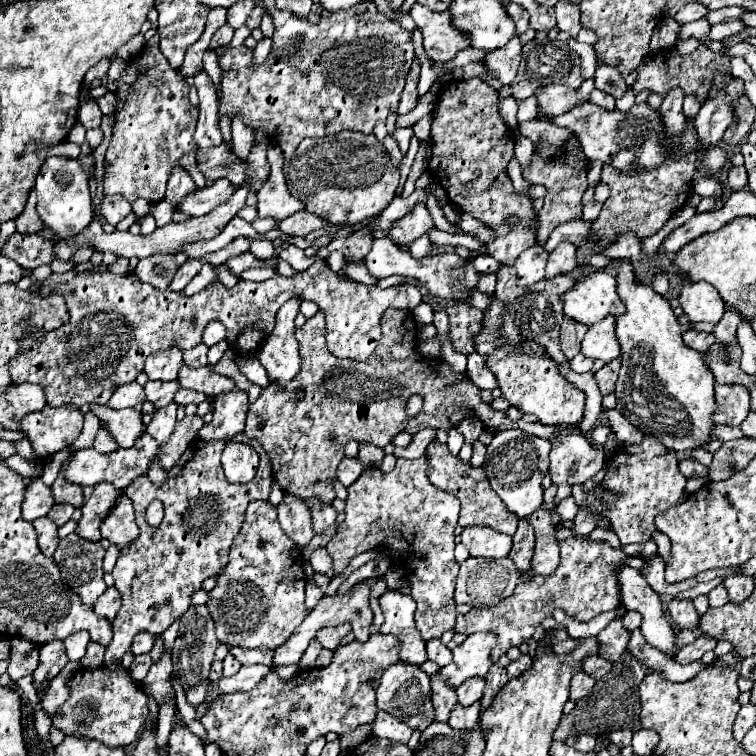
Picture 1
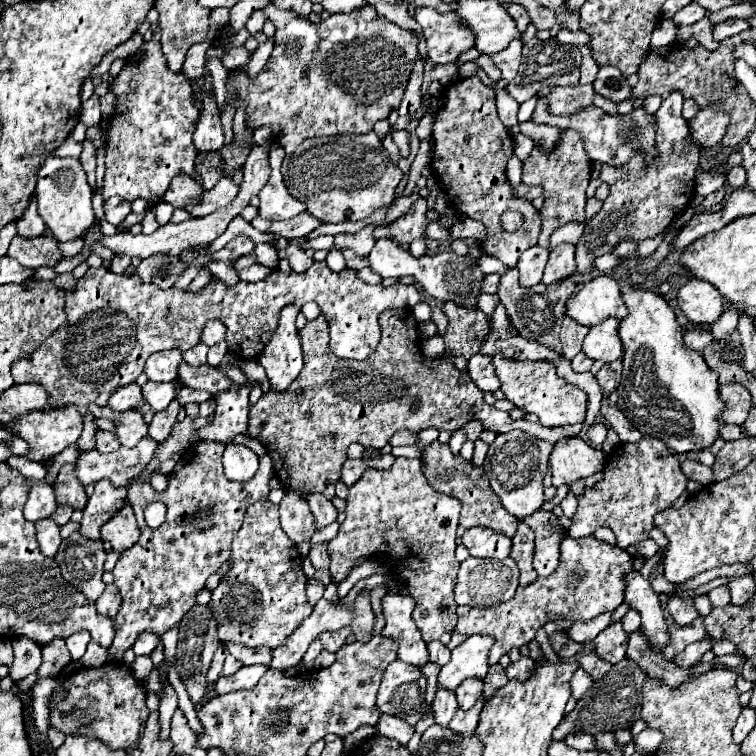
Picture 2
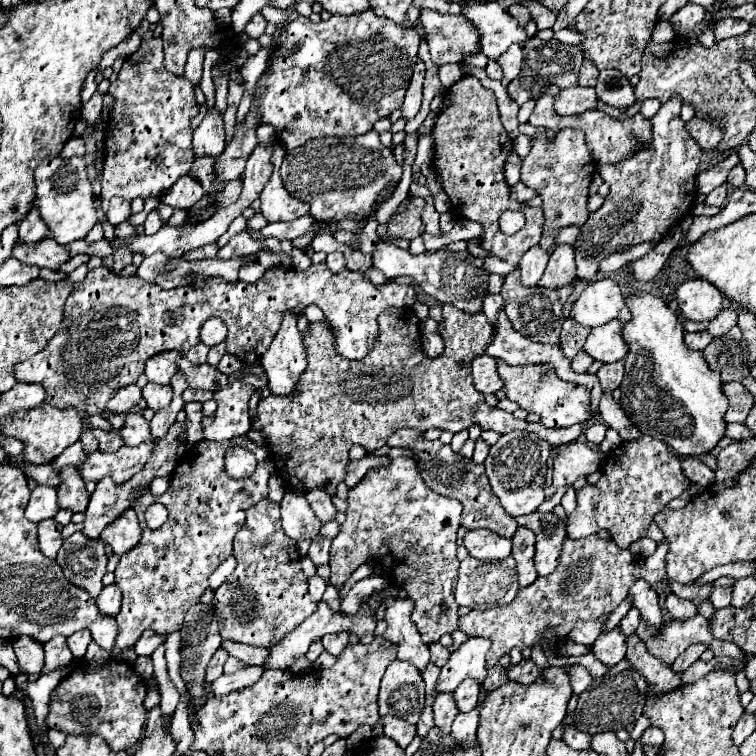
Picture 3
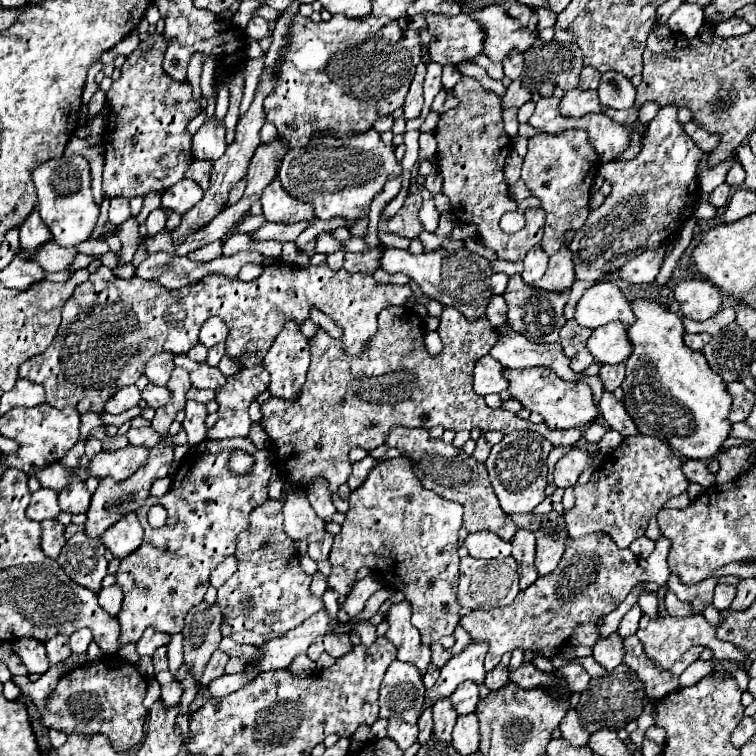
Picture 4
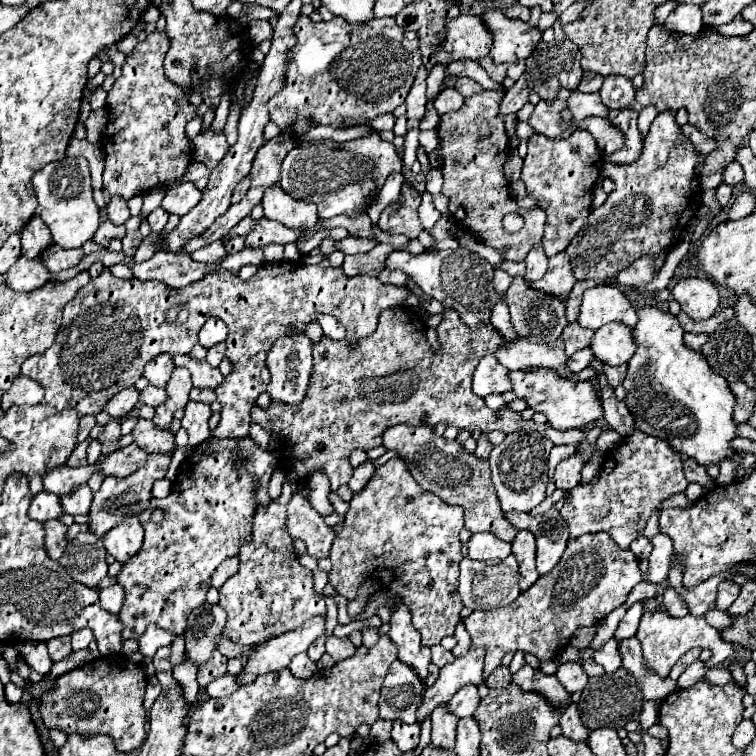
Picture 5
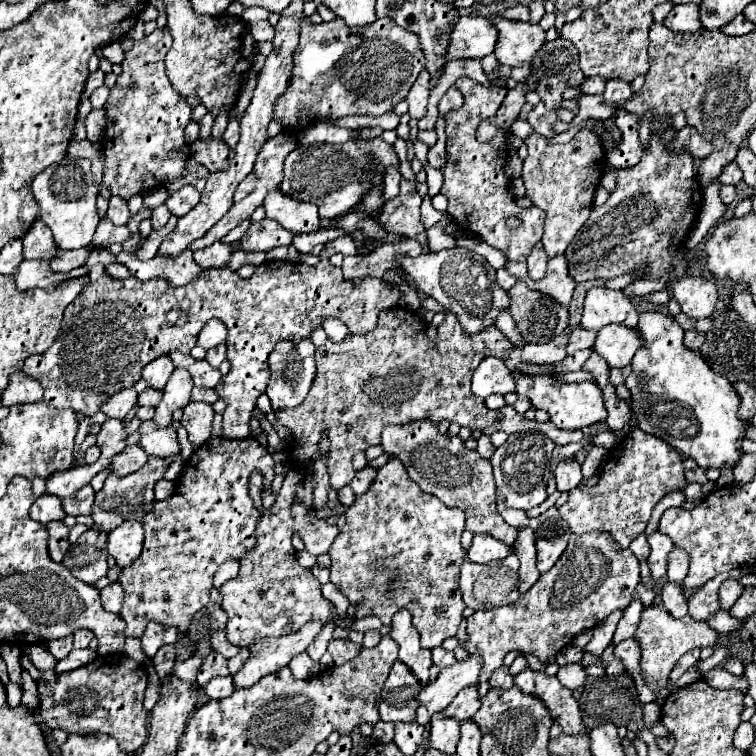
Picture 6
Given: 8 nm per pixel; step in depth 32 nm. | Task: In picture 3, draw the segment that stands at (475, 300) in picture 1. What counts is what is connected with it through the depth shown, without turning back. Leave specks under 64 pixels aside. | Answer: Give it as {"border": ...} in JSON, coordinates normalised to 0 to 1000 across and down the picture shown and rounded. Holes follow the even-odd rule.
{"border":[[[646,389],[646,392],[640,392],[640,415],[643,415],[643,421],[646,421],[646,426],[651,429],[651,431],[656,431],[656,423],[659,423],[659,413],[661,410],[667,410],[667,397],[664,397],[664,392],[661,389]]]}

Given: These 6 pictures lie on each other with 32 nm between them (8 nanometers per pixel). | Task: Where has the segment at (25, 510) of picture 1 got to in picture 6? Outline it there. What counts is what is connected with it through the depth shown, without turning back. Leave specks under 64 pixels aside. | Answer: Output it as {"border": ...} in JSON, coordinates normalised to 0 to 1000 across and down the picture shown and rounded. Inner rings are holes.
{"border":[[[66,653],[48,659],[45,669],[40,672],[40,685],[53,690],[56,696],[66,693],[69,688],[85,688],[85,683],[87,683],[87,677],[82,675],[79,659],[77,656],[66,656]]]}

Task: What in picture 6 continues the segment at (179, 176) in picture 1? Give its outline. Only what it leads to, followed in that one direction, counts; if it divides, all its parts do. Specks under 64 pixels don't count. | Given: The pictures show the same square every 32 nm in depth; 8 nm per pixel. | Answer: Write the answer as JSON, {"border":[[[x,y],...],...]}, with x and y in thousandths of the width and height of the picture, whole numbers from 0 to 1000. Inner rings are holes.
{"border":[[[246,243],[246,246],[241,246],[235,254],[228,254],[228,257],[225,257],[225,262],[220,265],[220,272],[222,272],[222,278],[225,278],[230,286],[241,288],[241,286],[246,286],[262,267],[265,267],[265,254],[262,254],[259,249],[254,249],[251,243]]]}

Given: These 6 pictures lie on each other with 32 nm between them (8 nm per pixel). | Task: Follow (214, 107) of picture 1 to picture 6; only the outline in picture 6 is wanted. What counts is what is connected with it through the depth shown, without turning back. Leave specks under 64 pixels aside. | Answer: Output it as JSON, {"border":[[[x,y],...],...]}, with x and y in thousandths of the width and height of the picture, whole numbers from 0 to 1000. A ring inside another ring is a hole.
{"border":[[[278,183],[275,188],[259,185],[251,193],[251,206],[267,220],[272,220],[278,228],[302,225],[302,201],[304,196],[296,190],[296,185],[283,185],[283,183]]]}

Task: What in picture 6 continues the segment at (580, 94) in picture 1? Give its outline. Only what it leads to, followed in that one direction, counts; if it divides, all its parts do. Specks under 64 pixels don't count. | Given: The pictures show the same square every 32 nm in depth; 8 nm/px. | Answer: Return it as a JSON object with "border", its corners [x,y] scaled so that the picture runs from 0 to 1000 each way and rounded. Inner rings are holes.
{"border":[[[770,124],[765,132],[762,132],[765,143],[767,143],[767,151],[765,151],[765,161],[775,159],[775,156],[786,156],[786,159],[804,159],[815,151],[815,140],[807,140],[799,135],[796,127],[778,127],[778,124]]]}

